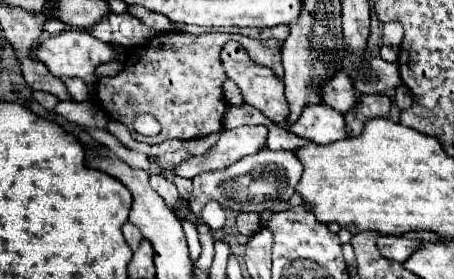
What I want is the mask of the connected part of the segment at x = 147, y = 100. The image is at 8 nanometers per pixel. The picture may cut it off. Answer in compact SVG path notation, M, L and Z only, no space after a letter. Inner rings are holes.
M165 32L157 34L149 46L137 48L135 58L127 58L123 70L111 78L99 78L95 90L97 106L111 118L125 124L137 142L159 144L169 138L191 140L219 132L223 128L223 116L227 112L227 102L223 96L223 84L227 74L219 62L219 52L227 40L237 40L247 48L253 62L267 66L283 82L281 48L283 40L253 40L239 34L185 34L185 32ZM137 114L153 114L163 126L159 136L147 138L131 128Z

